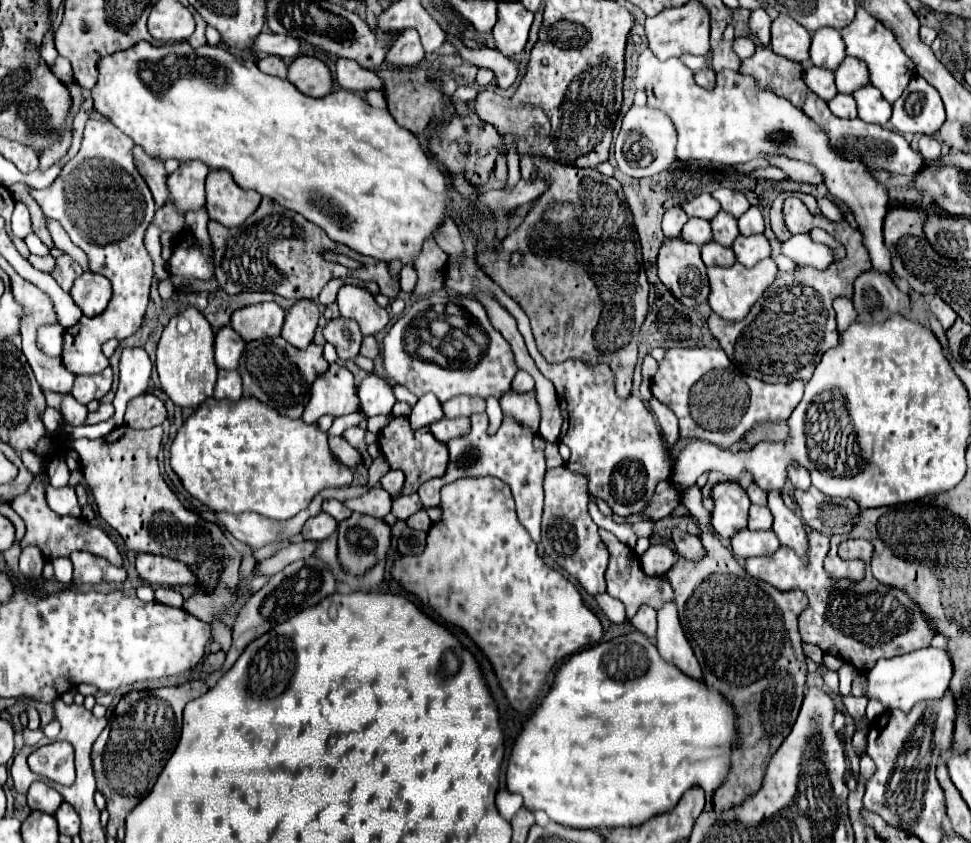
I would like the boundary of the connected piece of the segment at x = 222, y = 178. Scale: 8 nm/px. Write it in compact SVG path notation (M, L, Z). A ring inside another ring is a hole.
M225 170L209 172L205 192L207 192L209 218L227 228L239 226L245 218L249 218L257 210L261 202L261 194L239 188L231 172Z

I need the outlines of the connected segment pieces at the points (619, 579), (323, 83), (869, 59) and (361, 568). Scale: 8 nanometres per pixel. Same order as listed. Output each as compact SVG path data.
M599 529L601 540L605 542L605 546L609 548L609 566L605 572L605 580L607 580L607 594L611 594L613 598L621 600L625 604L625 612L627 618L633 618L635 612L639 610L641 604L647 604L651 608L661 608L667 600L673 600L673 588L669 584L669 580L665 580L665 576L647 576L641 568L641 562L637 558L637 554L625 546L623 542L619 542L611 532Z
M297 56L291 66L287 80L297 86L297 90L305 96L321 98L331 92L331 72L329 68L313 56Z
M857 4L857 14L855 14L855 20L845 26L841 30L841 36L845 40L845 46L847 46L847 54L849 56L855 56L859 60L863 60L869 68L869 78L871 78L871 84L875 88L881 90L883 98L887 102L895 102L903 90L907 88L909 80L913 78L915 74L915 68L913 68L913 62L905 56L905 52L901 50L899 42L895 40L893 32L887 30L875 16L871 16L861 4Z
M353 512L337 528L339 560L345 572L363 574L385 558L391 546L391 526L375 516Z

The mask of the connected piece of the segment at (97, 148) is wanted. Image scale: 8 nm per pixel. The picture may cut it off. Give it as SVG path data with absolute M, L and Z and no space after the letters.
M89 118L85 125L85 136L83 136L81 150L77 152L75 158L71 158L63 166L59 178L51 184L51 188L29 190L29 194L41 206L43 214L59 220L61 226L65 228L65 232L69 234L71 242L87 254L89 270L109 278L109 282L113 284L113 298L111 298L111 302L103 314L99 314L95 318L83 316L75 326L65 330L63 366L73 374L97 374L105 366L109 366L109 360L103 360L101 346L111 338L125 340L127 336L133 336L139 330L143 316L145 316L145 310L147 310L149 286L151 286L151 278L153 278L153 260L151 260L151 256L143 244L143 236L145 236L147 226L153 220L155 202L153 202L151 190L147 188L145 180L135 170L133 156L131 156L133 146L135 146L133 140L129 136L125 136L121 130L117 130L111 122L107 122L107 120L101 122L101 120Z

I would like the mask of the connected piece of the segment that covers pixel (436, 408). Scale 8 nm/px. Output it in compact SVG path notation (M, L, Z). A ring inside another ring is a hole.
M425 394L417 400L417 404L411 408L409 414L409 422L413 428L423 428L429 426L437 420L443 418L443 410L441 410L441 402L433 396L433 394Z

